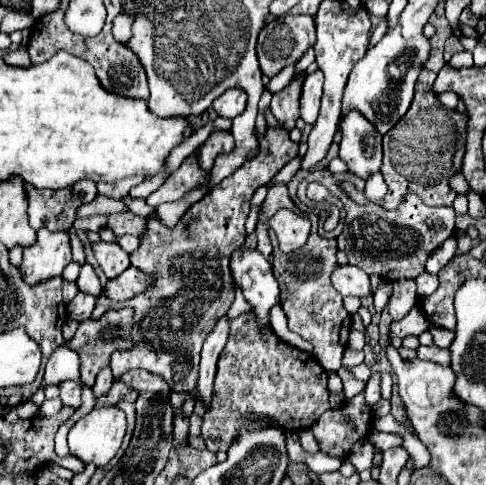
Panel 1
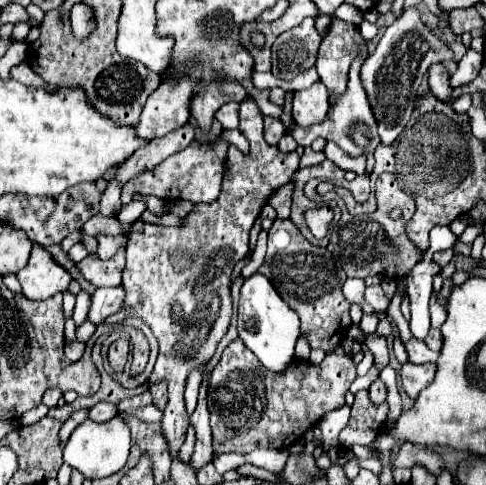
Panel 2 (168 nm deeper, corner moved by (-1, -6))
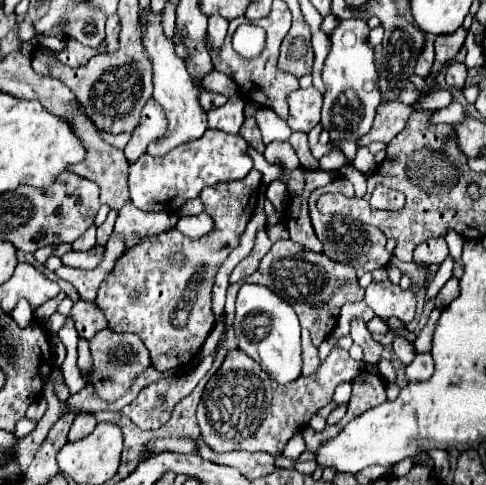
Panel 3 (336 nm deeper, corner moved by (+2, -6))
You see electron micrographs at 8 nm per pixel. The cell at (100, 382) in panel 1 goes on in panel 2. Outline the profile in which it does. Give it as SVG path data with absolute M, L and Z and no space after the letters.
M97 403L91 411L89 411L89 419L95 421L95 423L103 423L103 421L109 421L117 415L117 407L111 405L111 403Z

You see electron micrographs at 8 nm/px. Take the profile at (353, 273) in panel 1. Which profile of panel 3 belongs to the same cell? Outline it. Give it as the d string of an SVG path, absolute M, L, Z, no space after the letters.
M390 281L384 283L370 283L366 287L364 301L368 307L380 317L400 317L400 321L410 323L416 309L416 299L412 291L402 291L398 285L392 285Z

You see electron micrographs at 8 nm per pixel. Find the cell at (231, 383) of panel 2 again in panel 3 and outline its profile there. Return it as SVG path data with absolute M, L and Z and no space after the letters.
M334 347L316 369L316 373L310 377L294 379L288 385L278 385L274 381L272 393L272 379L254 359L244 355L240 349L228 351L220 369L210 377L198 405L202 439L210 449L218 453L244 449L280 455L288 439L304 429L320 407L332 403L334 389L344 381L356 379L360 369L364 369L364 363L352 361L348 351Z

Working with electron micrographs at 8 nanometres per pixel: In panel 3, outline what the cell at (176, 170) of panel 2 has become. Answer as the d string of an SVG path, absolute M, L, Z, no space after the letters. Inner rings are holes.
M208 129L200 139L188 141L172 149L164 157L142 155L130 165L130 199L142 211L176 211L188 199L200 195L208 185L230 179L242 179L252 169L252 159L246 153L246 141L240 135ZM174 189L174 191L172 191ZM170 197L170 199L168 199ZM178 197L178 201L174 201ZM168 199L168 201L166 201Z

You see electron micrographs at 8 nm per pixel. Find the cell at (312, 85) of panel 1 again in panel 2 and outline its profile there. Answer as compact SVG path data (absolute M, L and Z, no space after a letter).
M319 81L309 89L293 93L293 119L301 127L321 123L327 115L327 87Z

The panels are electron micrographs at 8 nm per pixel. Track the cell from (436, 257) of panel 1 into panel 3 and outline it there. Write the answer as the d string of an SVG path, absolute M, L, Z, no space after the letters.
M442 237L438 239L428 239L422 245L416 247L414 251L414 261L416 263L428 263L428 265L440 265L448 255L448 245Z

